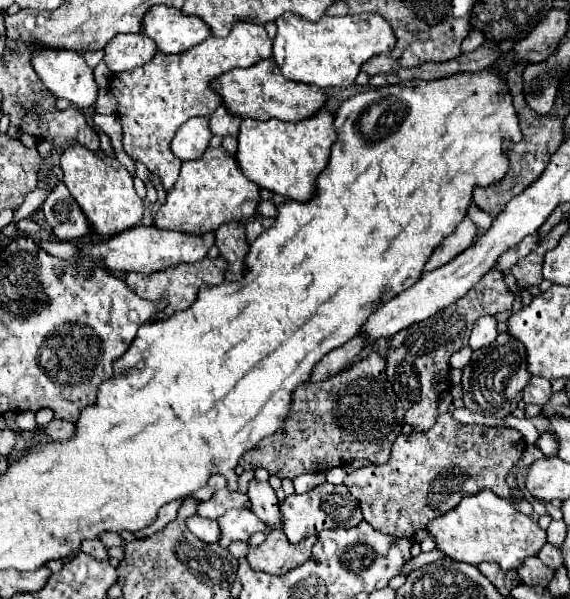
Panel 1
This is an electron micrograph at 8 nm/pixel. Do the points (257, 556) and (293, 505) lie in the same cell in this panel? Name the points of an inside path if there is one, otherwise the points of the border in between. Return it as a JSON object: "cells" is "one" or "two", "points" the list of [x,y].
{"cells":"two","points":[[282,529],[283,533],[285,533],[285,535],[287,536],[287,539],[294,544],[299,543],[299,541],[302,541],[307,537],[318,536]]}

